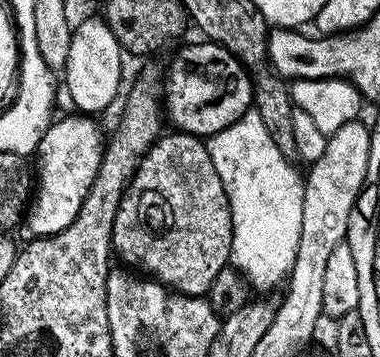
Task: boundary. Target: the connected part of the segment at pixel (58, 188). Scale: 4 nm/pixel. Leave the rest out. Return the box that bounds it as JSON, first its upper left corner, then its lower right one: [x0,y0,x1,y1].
[24,115,104,237]

